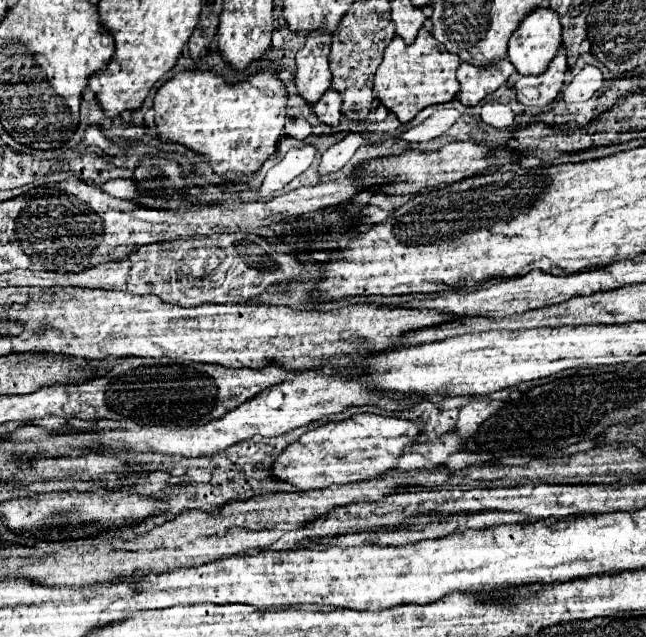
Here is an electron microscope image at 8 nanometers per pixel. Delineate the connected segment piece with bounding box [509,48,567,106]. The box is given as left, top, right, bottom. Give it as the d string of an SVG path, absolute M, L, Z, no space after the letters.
M561 48L553 58L553 62L549 64L547 72L543 72L541 76L519 74L515 76L515 80L511 78L509 86L515 88L517 102L525 106L547 106L557 98L559 90L563 88L565 72L567 72L567 58L565 58L565 50Z

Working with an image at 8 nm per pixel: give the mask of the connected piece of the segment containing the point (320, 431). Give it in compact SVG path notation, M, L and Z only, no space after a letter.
M357 414L349 420L329 422L303 434L297 442L287 446L275 458L271 474L281 482L293 484L299 492L377 478L381 472L397 464L401 454L405 454L415 442L419 430L419 422L385 418L379 414Z

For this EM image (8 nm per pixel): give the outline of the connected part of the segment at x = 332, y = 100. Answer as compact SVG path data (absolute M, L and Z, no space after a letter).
M327 90L317 106L313 106L313 112L323 124L337 126L341 122L341 94L335 90Z

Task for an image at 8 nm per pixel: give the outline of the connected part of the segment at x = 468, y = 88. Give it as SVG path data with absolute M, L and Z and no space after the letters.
M505 58L497 64L475 68L467 62L463 62L457 70L457 80L461 84L459 92L459 102L463 106L475 106L479 104L485 96L501 88L509 76L515 72L515 66Z

